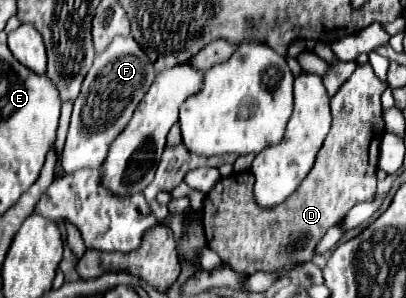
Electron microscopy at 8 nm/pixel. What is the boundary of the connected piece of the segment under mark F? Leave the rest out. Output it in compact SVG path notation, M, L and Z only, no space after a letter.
M114 37L110 47L96 55L92 69L82 83L82 91L74 101L72 121L62 153L62 167L66 173L74 173L78 169L100 169L106 159L108 145L126 127L154 77L156 73L150 59L132 37Z

